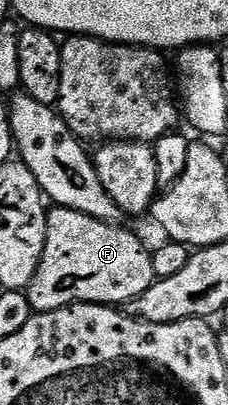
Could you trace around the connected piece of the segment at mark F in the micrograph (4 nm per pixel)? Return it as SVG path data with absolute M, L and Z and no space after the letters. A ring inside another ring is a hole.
M64 206L48 209L45 252L35 279L25 291L27 299L31 301L32 311L44 314L80 302L130 304L141 297L157 281L151 263L152 251L143 247L143 242L137 235L130 234L121 227L119 224L90 218L81 212L73 212Z

